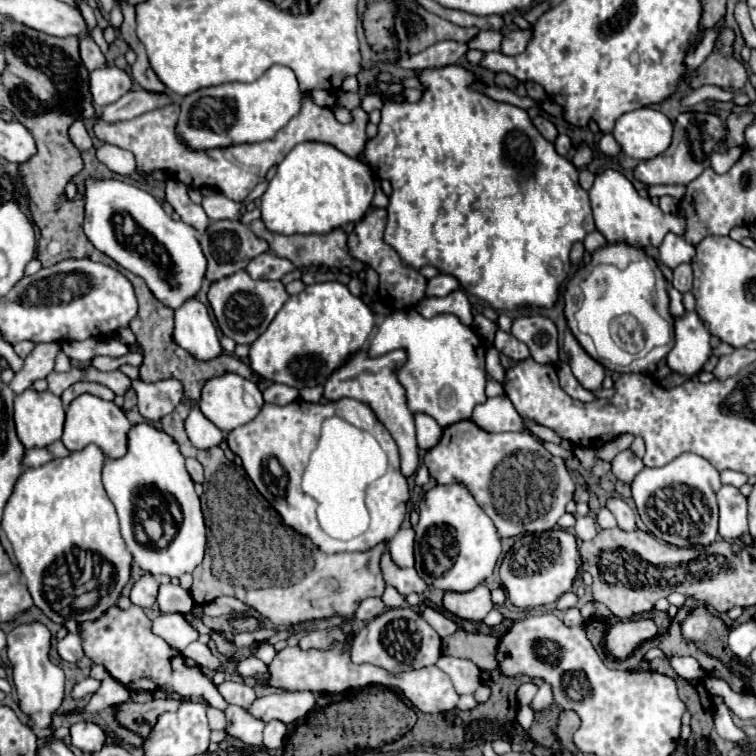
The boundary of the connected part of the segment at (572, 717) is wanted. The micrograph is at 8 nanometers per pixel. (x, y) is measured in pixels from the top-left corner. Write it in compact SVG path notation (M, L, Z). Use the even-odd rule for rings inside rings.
M562 711L560 713L560 717L558 717L558 727L556 727L556 737L558 737L558 741L560 741L560 745L566 749L566 751L570 751L570 753L578 753L578 749L576 749L576 745L572 743L572 735L574 735L574 731L580 727L580 719L578 719L578 715L574 713L574 711Z

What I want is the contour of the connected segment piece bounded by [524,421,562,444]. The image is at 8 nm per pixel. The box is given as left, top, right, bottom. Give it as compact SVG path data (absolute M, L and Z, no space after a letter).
M524 421L524 424L526 425L526 427L528 427L528 429L531 430L532 433L534 433L540 439L555 444L561 443L562 439L551 429L538 425L537 423L534 423L534 421Z

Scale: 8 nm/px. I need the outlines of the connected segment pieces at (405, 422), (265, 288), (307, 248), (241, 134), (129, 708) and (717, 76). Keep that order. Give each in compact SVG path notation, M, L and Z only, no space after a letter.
M356 351L350 355L324 383L324 397L330 401L352 397L368 403L376 417L384 423L384 427L392 433L394 441L400 449L400 461L402 461L402 473L410 477L418 469L418 445L416 445L416 425L414 425L414 413L408 411L408 403L404 399L404 387L400 387L400 381L396 379L396 367L404 365L404 351L390 351L388 355L380 355L380 359L372 359L368 351Z
M238 271L226 279L212 283L208 291L208 301L220 331L236 343L246 345L256 341L266 331L268 323L272 323L286 299L288 293L280 281L254 281L246 271Z
M256 219L250 223L250 229L260 237L260 239L266 239L270 243L270 249L278 255L278 257L284 257L288 261L292 261L296 267L300 265L314 265L314 267L330 267L330 269L340 269L340 267L348 267L352 269L354 273L360 273L360 271L366 271L364 263L356 261L350 253L348 253L348 233L342 231L342 229L334 229L326 235L272 235L272 231L268 231L264 227L264 221L262 219Z
M272 65L260 79L252 83L222 83L216 87L206 87L194 91L192 95L182 97L180 101L180 119L178 119L178 135L192 149L212 149L212 147L228 147L238 143L256 143L266 141L276 135L292 117L300 113L302 101L312 99L320 107L332 107L336 97L328 91L302 91L298 79L290 67Z
M154 697L152 701L146 701L146 703L126 701L126 703L118 705L116 717L124 727L132 729L140 737L146 737L158 715L162 715L166 711L176 711L178 707L180 707L180 699L174 699L174 697L172 699L170 697L164 697L164 699Z
M724 29L720 51L712 53L698 67L698 77L690 81L694 89L702 85L718 85L718 87L734 87L734 89L744 87L744 83L748 81L748 73L740 61L730 57L732 41L734 41L734 33L730 29Z

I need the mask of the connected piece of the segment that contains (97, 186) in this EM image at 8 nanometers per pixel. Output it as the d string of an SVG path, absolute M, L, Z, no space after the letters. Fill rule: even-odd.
M86 179L86 183L84 183L84 203L86 203L84 233L90 239L90 243L98 251L102 251L110 259L114 259L120 267L140 275L148 283L150 291L156 295L158 301L176 309L186 299L190 299L198 293L202 279L204 279L204 271L206 271L206 257L202 255L198 237L196 237L198 231L192 225L186 225L182 221L172 221L164 213L162 205L150 193L146 193L146 191L134 187L134 185L128 185L124 181L118 181L118 179ZM116 213L122 213L122 215L128 213L144 231L148 231L166 249L166 253L170 255L170 261L172 261L168 275L166 275L162 265L156 265L152 259L142 257L140 253L124 247L116 239L116 233L114 233L114 227L112 227L112 217Z

